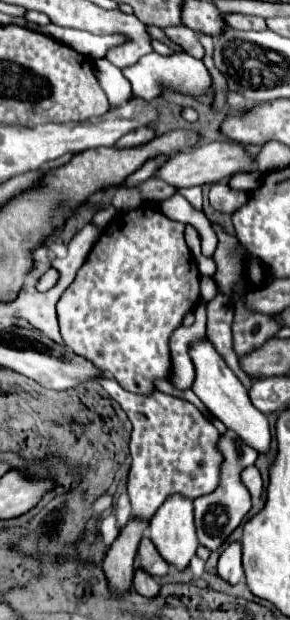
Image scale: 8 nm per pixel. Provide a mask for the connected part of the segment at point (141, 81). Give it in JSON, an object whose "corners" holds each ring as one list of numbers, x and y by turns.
{"corners":[[150,52,146,56,142,56,134,66,122,69,122,73,126,76,126,80,132,84,132,92,134,96,150,102,158,96,162,96,166,90,178,92,182,96,212,96,216,98,216,90,212,84,212,76,208,72,208,68,204,66,202,60,196,60,192,56,188,56,186,52,174,52,170,56,160,56,156,52]]}

